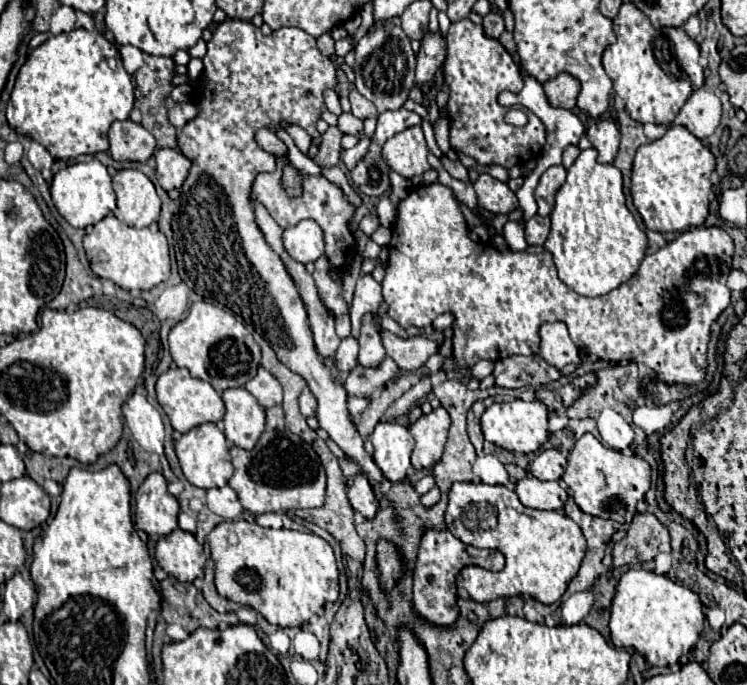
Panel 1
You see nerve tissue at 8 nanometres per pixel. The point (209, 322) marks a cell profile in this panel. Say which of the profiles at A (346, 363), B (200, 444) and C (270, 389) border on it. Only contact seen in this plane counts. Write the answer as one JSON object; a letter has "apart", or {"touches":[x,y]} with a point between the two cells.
{"A":"apart","B":"apart","C":{"touches":[253,376]}}

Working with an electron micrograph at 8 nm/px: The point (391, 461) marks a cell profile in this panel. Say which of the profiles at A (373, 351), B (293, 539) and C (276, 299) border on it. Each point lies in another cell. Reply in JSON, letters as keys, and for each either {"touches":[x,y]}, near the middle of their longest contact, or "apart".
{"A":"apart","B":"apart","C":{"touches":[377,466]}}

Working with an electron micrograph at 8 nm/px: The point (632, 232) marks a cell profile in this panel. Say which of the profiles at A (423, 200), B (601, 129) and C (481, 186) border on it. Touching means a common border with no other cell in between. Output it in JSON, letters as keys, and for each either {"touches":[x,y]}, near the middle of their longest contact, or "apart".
{"A":{"touches":[586,295]},"B":{"touches":[597,156]},"C":"apart"}

